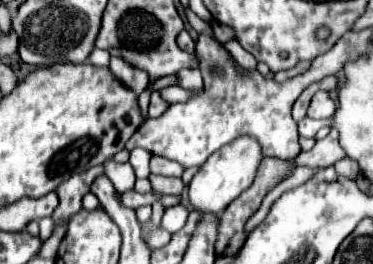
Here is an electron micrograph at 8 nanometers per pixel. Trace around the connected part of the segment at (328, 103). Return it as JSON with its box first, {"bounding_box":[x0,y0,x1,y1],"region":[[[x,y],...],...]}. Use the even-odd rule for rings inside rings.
{"bounding_box":[308,91,334,119],"region":[[[318,91],[312,101],[310,101],[310,107],[308,107],[308,117],[312,119],[328,119],[334,115],[334,101],[330,99],[330,95],[326,91]]]}

